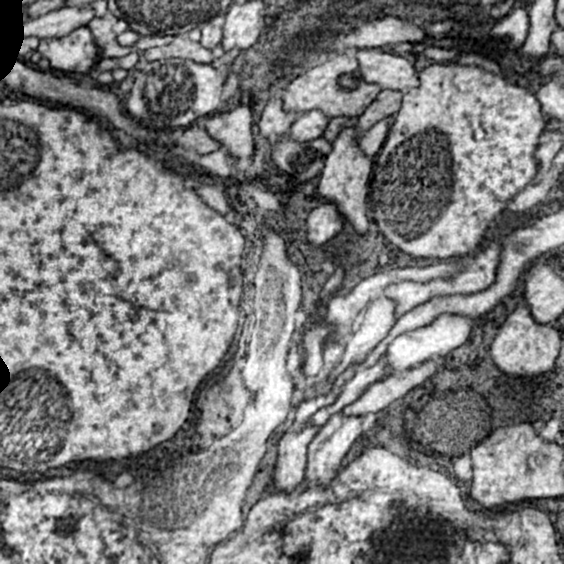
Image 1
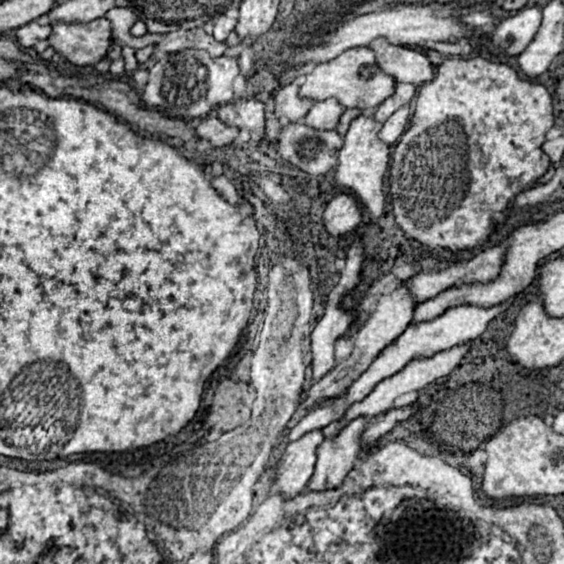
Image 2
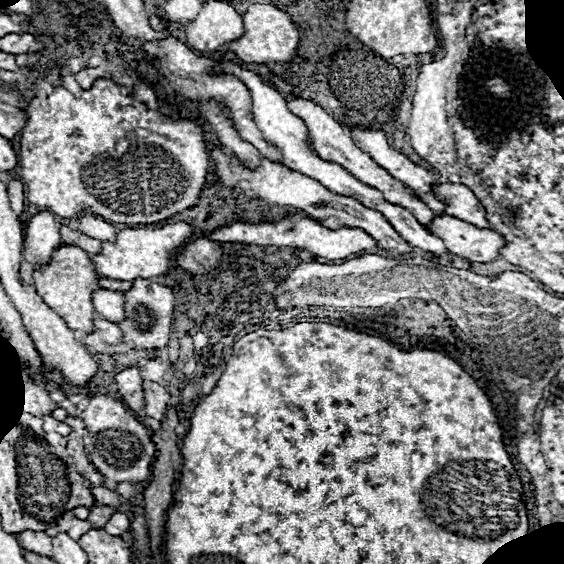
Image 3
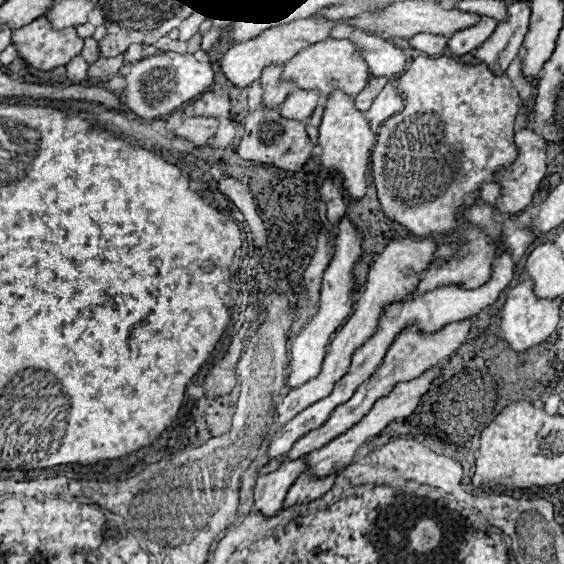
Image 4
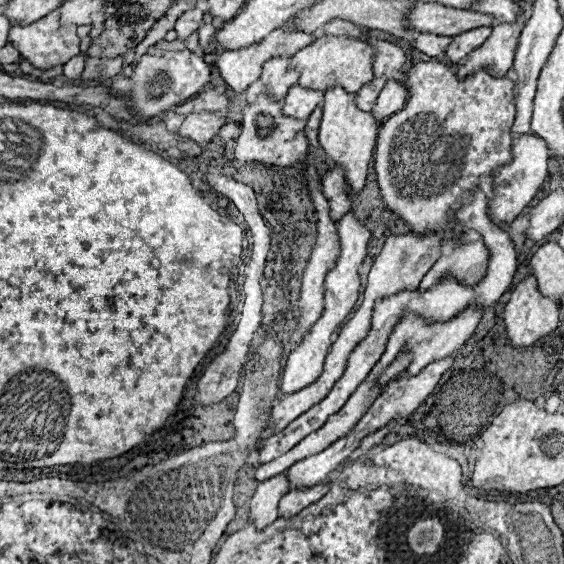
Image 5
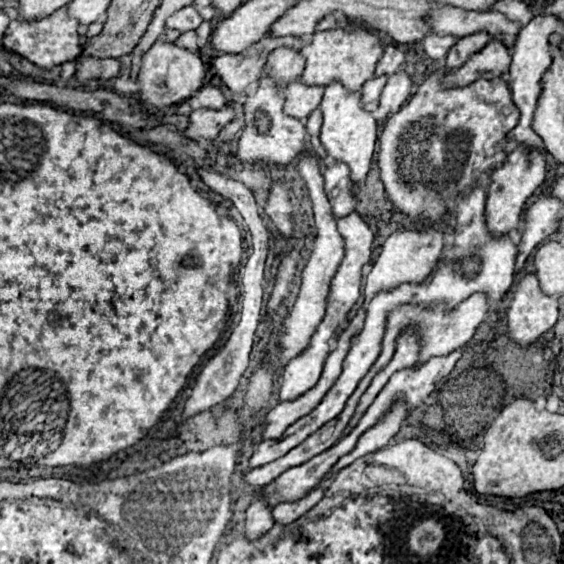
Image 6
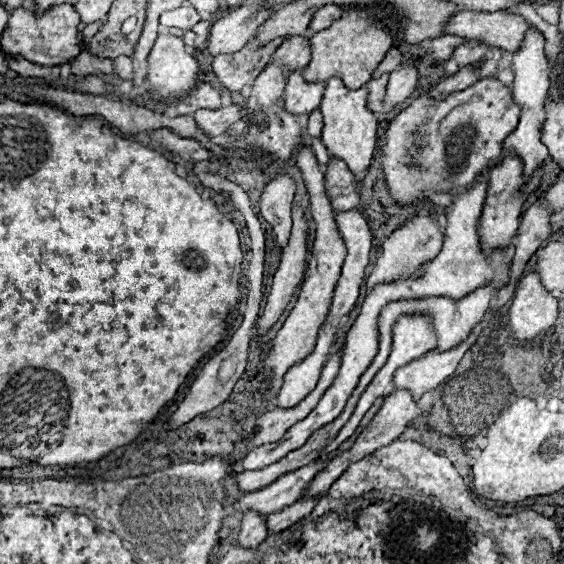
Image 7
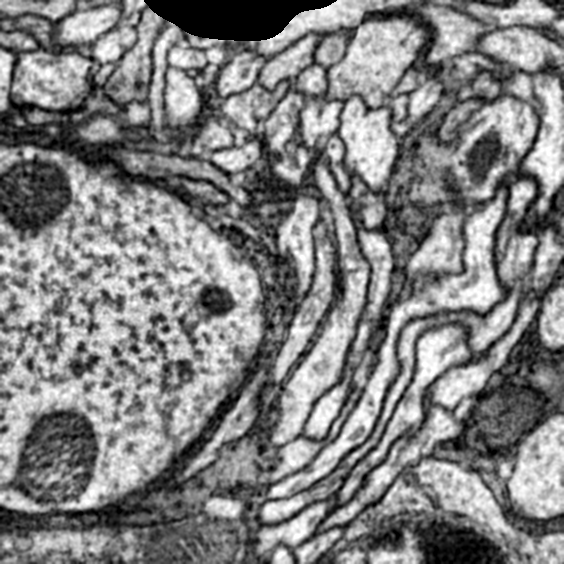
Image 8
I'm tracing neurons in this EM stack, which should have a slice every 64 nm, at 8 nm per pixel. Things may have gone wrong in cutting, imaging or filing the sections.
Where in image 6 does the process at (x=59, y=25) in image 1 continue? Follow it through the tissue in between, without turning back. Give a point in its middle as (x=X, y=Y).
(x=88, y=8)

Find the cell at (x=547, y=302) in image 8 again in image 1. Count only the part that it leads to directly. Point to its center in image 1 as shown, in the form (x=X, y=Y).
(x=523, y=348)

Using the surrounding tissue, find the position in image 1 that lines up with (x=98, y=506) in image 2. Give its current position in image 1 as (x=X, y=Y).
(x=87, y=515)

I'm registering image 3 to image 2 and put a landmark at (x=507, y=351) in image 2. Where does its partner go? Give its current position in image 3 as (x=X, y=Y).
(x=291, y=64)

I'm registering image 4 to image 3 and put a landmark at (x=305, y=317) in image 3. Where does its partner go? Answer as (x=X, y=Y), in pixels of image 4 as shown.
(x=243, y=297)

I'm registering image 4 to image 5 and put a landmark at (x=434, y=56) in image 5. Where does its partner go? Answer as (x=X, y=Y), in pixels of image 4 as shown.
(x=434, y=56)

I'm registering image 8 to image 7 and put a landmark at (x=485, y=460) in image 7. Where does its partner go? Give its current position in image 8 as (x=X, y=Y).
(x=516, y=476)

